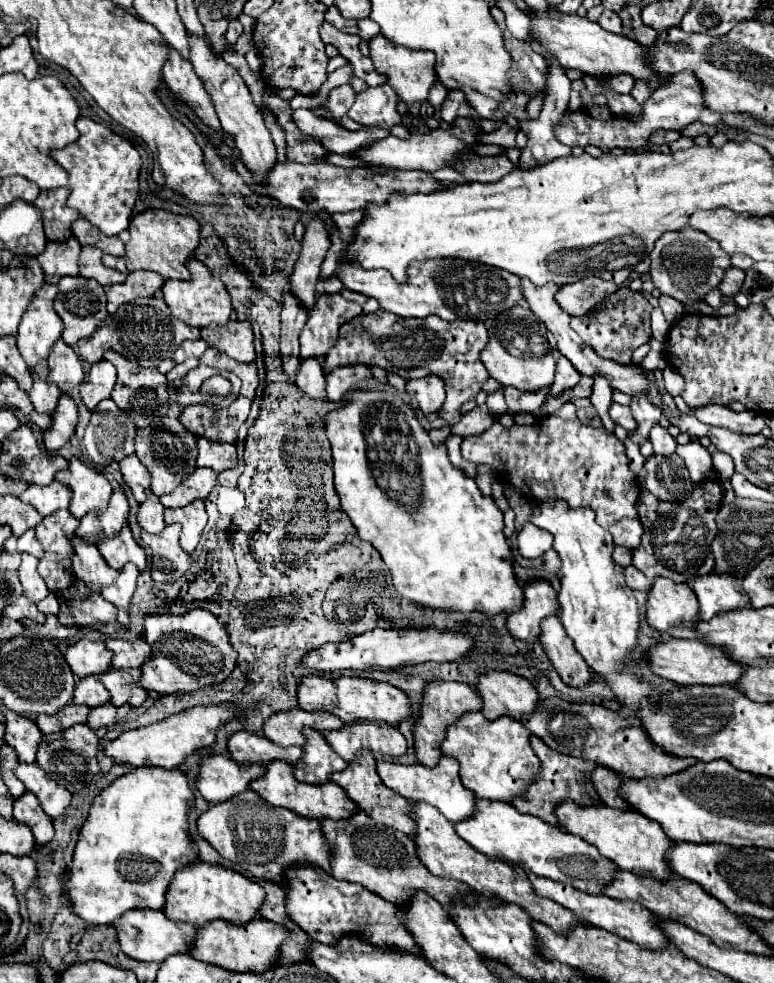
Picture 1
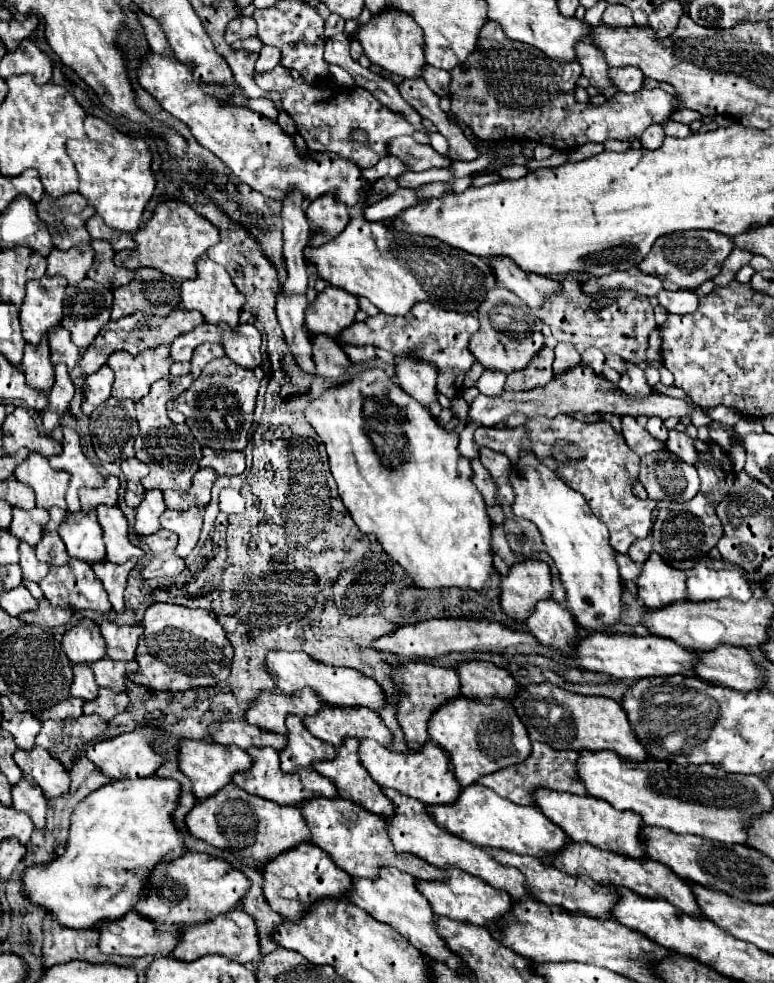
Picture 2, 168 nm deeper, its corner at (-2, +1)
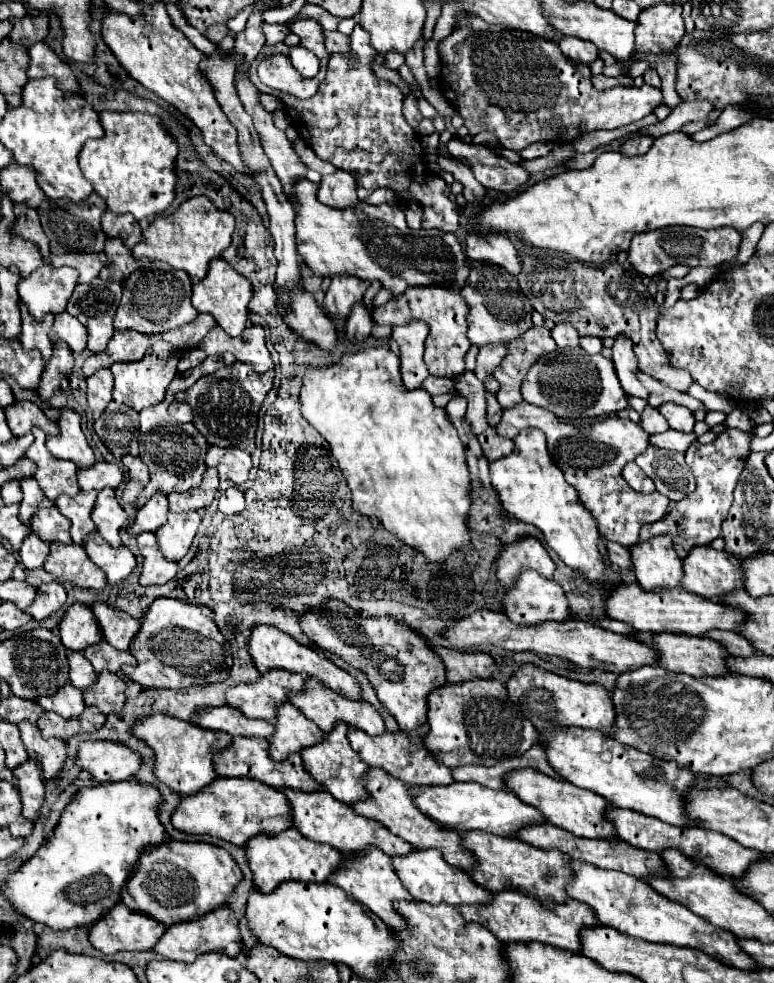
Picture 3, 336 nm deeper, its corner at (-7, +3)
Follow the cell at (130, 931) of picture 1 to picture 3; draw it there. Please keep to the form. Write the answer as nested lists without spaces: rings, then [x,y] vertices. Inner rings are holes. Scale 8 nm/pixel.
[[[118,903],[90,927],[90,943],[104,955],[116,951],[150,951],[164,931],[166,925]]]

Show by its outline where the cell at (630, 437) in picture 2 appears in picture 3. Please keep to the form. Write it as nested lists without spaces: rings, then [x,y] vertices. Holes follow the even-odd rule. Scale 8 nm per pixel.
[[[668,429],[666,433],[650,437],[652,445],[662,447],[662,449],[674,449],[680,453],[686,453],[686,449],[696,441],[698,441],[698,437],[694,433],[682,433],[682,431],[672,431],[672,429]]]

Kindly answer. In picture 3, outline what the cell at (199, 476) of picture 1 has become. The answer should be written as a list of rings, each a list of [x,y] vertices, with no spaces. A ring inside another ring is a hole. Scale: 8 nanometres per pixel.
[[[206,469],[202,485],[198,489],[190,489],[186,493],[170,493],[168,495],[168,509],[172,513],[204,509],[204,507],[208,507],[214,501],[216,489],[218,489],[218,471],[216,469]]]

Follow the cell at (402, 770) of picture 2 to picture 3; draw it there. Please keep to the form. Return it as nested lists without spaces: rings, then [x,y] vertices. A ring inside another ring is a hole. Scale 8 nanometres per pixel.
[[[424,723],[422,727],[404,733],[404,731],[384,731],[378,737],[370,737],[368,733],[362,733],[360,729],[350,727],[350,745],[352,749],[362,757],[362,761],[366,761],[368,767],[380,767],[384,771],[388,771],[390,775],[394,775],[396,779],[400,779],[402,783],[406,783],[408,787],[420,787],[420,785],[450,785],[452,773],[446,765],[442,765],[442,761],[438,761],[422,743],[424,735],[428,731],[428,725]]]

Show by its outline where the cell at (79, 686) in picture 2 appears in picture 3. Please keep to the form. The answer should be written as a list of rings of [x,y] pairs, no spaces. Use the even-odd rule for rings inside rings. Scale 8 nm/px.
[[[70,651],[70,683],[78,689],[86,689],[96,681],[96,671],[92,669],[90,661],[82,653]]]

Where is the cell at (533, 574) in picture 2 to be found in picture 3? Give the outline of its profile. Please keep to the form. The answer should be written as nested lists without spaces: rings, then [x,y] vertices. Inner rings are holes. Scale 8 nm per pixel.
[[[522,537],[514,545],[504,545],[496,567],[496,575],[504,587],[512,587],[524,569],[534,569],[548,579],[554,573],[554,561],[536,537]]]

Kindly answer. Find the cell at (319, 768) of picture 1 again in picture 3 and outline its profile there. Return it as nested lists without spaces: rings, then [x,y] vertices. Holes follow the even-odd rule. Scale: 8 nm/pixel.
[[[292,703],[278,705],[274,737],[268,739],[268,751],[274,761],[284,761],[288,753],[296,753],[304,747],[322,743],[324,733],[308,721]]]

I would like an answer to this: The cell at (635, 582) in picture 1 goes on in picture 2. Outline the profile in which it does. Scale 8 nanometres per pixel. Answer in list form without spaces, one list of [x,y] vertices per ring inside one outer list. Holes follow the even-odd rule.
[[[617,553],[617,565],[619,565],[619,573],[621,573],[623,581],[635,581],[637,575],[639,575],[639,571],[641,571],[641,565],[633,563],[629,559],[629,555],[619,555]]]

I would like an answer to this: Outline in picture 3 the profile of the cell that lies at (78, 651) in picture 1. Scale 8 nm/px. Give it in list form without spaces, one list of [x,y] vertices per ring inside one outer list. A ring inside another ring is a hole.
[[[74,603],[62,615],[58,623],[60,639],[70,651],[84,651],[88,645],[98,643],[102,639],[102,631],[98,621],[94,621],[94,613],[88,605]]]

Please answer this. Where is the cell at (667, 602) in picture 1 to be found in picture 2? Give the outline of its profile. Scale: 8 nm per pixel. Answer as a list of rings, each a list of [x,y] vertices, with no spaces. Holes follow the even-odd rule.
[[[651,555],[637,577],[637,597],[649,611],[657,611],[687,597],[685,579],[683,571],[669,567],[659,555]]]

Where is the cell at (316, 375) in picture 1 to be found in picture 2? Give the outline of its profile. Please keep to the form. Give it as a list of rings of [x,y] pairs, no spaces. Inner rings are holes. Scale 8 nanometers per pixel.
[[[281,291],[277,293],[277,307],[275,307],[277,319],[281,323],[289,351],[293,353],[297,365],[303,371],[315,373],[311,339],[305,331],[305,307],[307,307],[305,295],[283,295]]]

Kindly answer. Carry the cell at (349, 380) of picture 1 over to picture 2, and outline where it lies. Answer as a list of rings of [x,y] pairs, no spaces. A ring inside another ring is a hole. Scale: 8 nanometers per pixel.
[[[317,335],[317,337],[311,337],[311,341],[313,341],[313,361],[315,361],[317,375],[337,379],[343,375],[345,367],[351,367],[349,357],[341,347],[337,347],[335,339]]]

